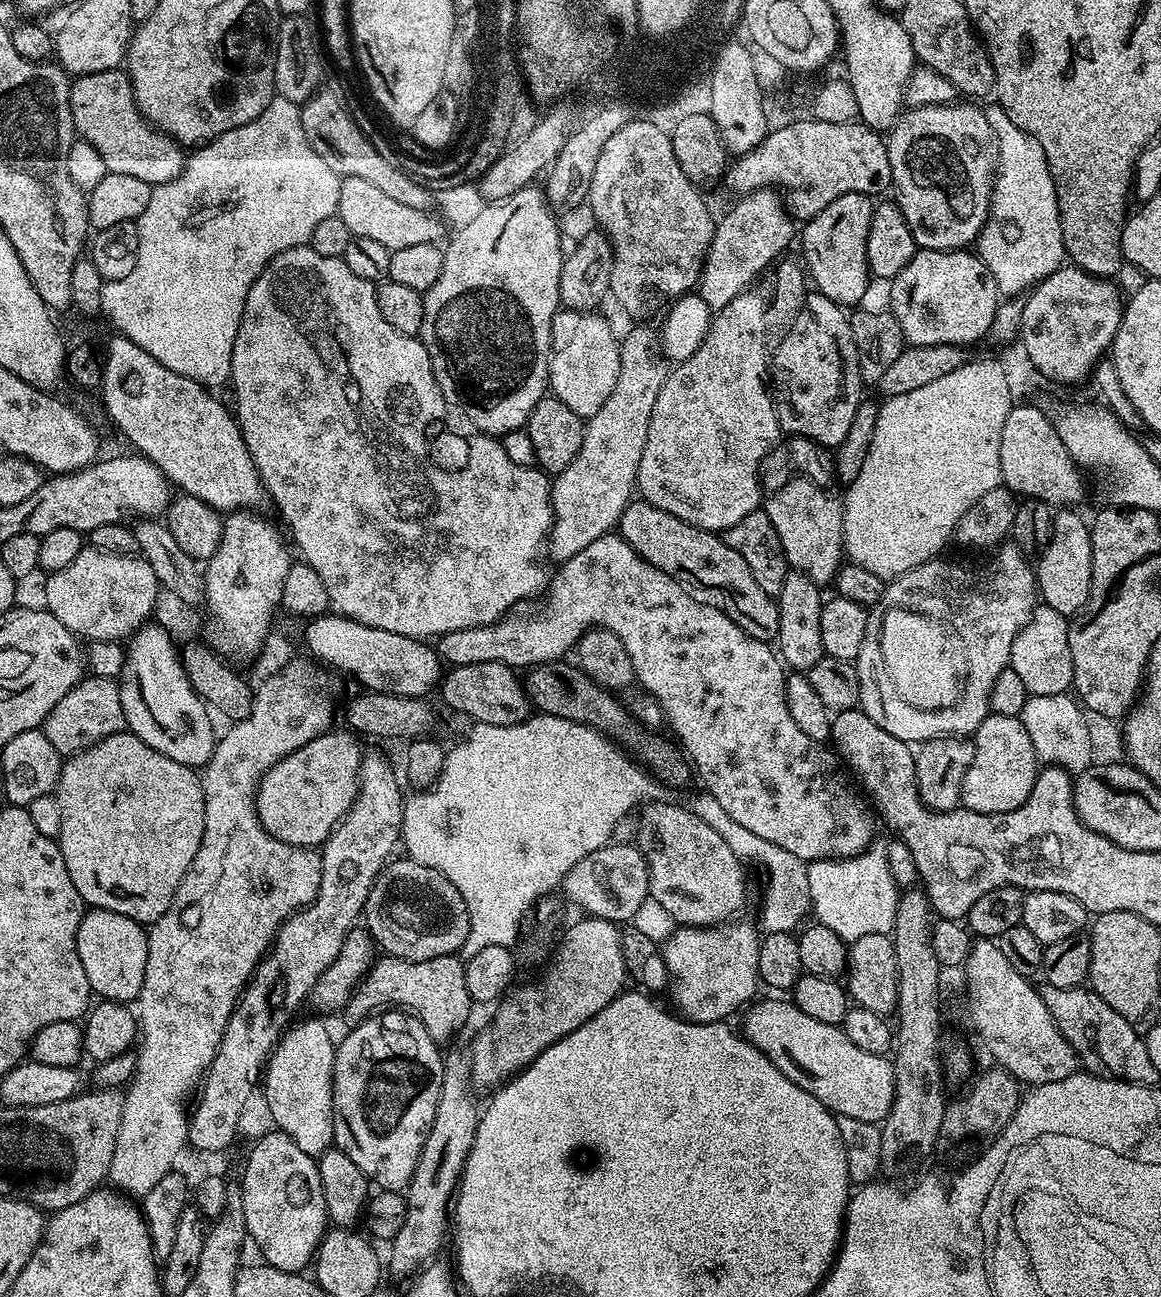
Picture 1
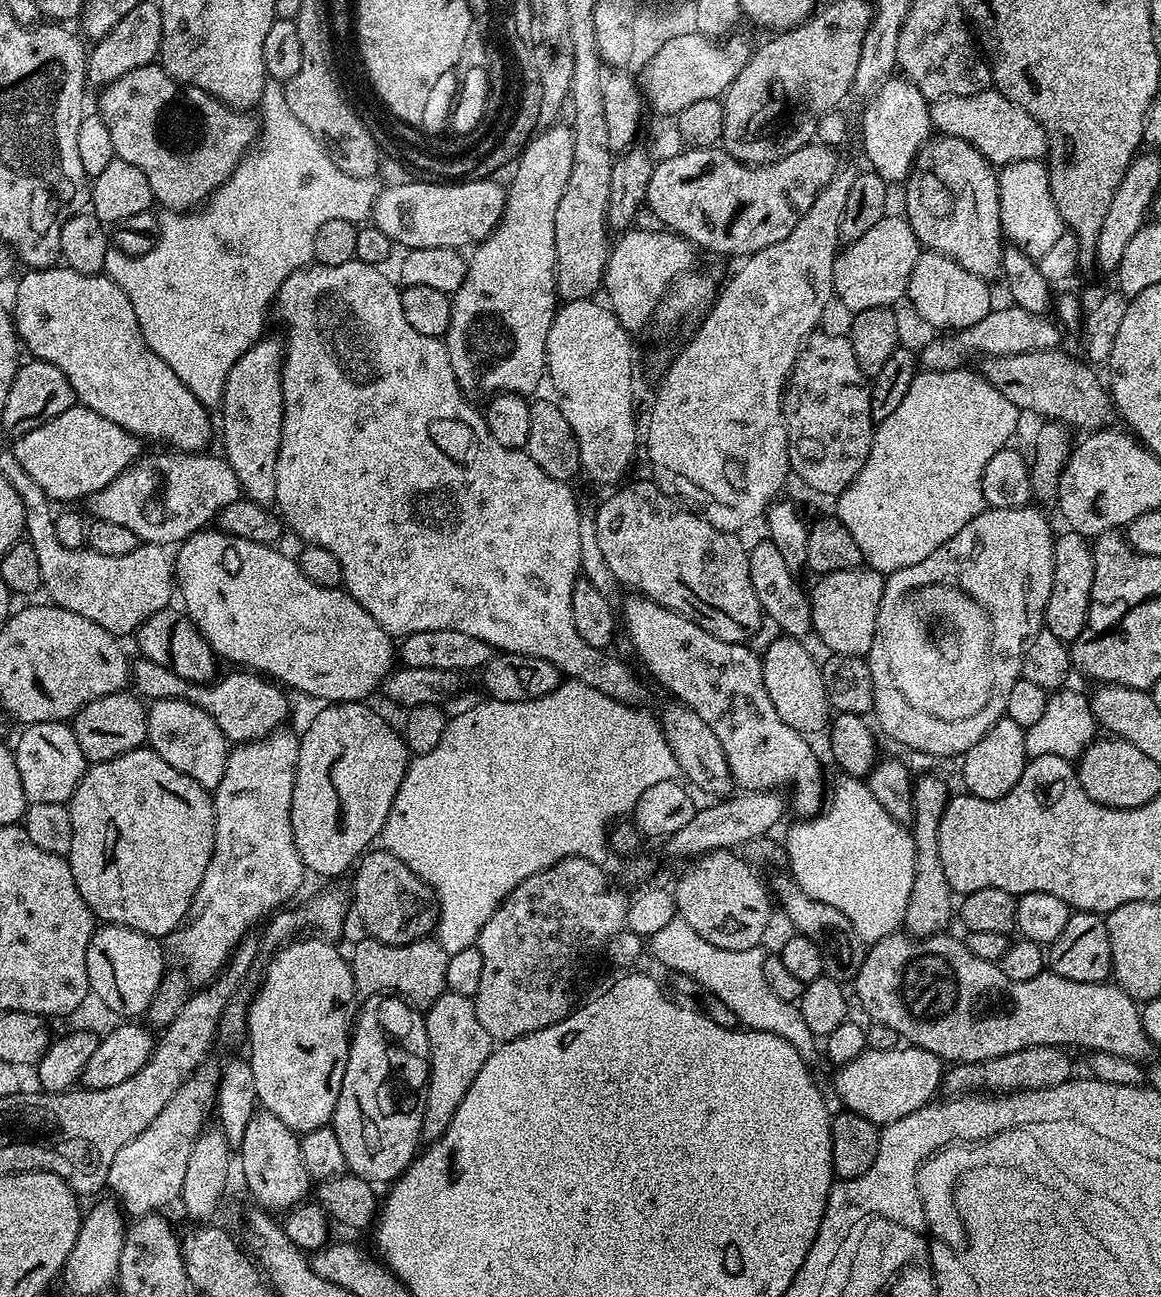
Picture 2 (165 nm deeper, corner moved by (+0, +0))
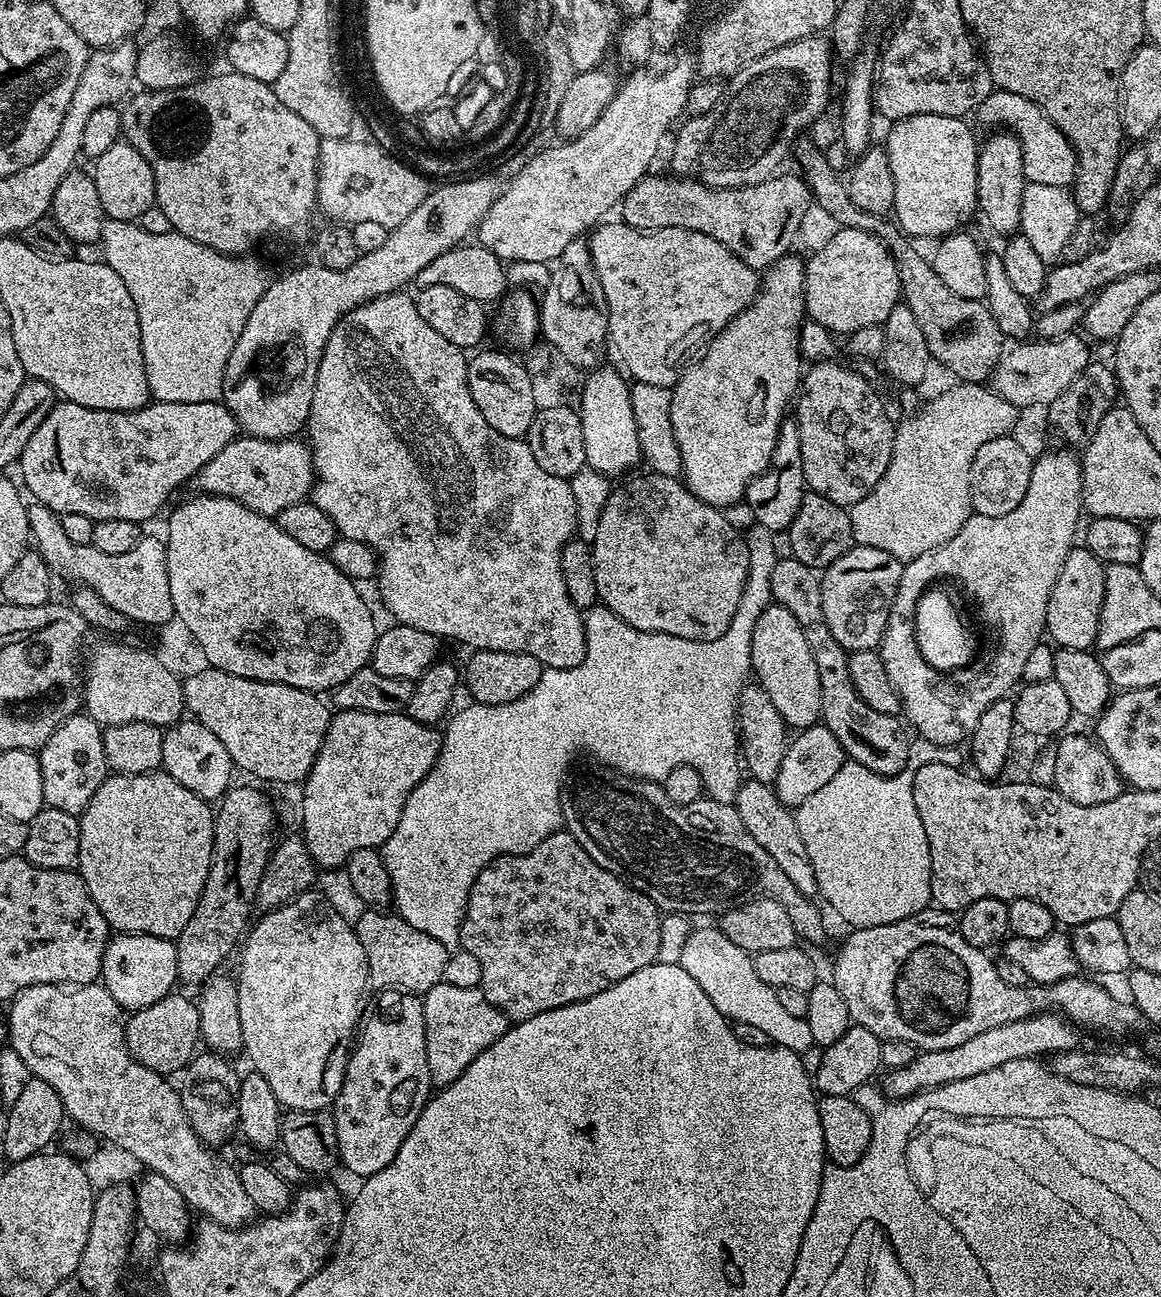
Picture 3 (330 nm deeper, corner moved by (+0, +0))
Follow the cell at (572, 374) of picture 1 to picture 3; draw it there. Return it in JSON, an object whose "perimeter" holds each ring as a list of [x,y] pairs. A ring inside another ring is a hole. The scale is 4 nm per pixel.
{"perimeter":[[[598,368],[587,376],[586,387],[582,390],[578,411],[582,424],[585,465],[595,472],[615,478],[641,461],[640,439],[637,420],[630,403],[631,387],[627,379],[617,370]]]}

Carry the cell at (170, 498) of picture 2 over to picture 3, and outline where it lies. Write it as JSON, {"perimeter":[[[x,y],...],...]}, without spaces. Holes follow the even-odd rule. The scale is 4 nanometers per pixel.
{"perimeter":[[[247,434],[232,440],[194,474],[205,496],[225,496],[263,516],[279,516],[286,506],[309,499],[314,473],[312,450],[300,438],[263,440]]]}

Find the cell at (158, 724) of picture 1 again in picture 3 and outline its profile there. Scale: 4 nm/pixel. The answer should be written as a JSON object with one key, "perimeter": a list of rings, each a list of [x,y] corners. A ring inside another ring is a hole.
{"perimeter":[[[191,718],[177,720],[175,724],[165,727],[163,733],[163,771],[174,778],[174,782],[186,786],[186,790],[198,794],[204,800],[219,801],[233,783],[234,765],[230,754],[226,754],[226,746],[222,746],[222,742],[218,742],[217,736],[210,734],[206,726]]]}

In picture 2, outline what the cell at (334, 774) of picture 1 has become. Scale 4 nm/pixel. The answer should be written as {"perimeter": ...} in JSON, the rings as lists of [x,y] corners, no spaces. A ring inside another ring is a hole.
{"perimeter":[[[332,702],[324,708],[312,720],[312,725],[300,736],[300,753],[298,754],[298,766],[296,767],[296,781],[294,782],[294,794],[292,795],[292,829],[294,830],[294,842],[298,846],[298,854],[302,858],[305,869],[316,876],[340,876],[344,871],[351,869],[359,861],[365,852],[377,843],[378,837],[383,833],[384,823],[390,814],[390,806],[394,806],[394,798],[398,794],[398,786],[402,786],[402,778],[408,769],[410,753],[404,737],[399,731],[396,732],[364,702]]]}

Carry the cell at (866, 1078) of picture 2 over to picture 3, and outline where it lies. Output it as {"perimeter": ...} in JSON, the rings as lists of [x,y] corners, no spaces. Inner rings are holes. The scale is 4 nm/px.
{"perimeter":[[[1040,1012],[1037,1016],[1006,1022],[1006,1026],[994,1026],[982,1034],[974,1034],[974,1038],[962,1042],[962,1046],[954,1046],[950,1050],[921,1051],[906,1066],[891,1069],[887,1073],[886,1092],[892,1098],[913,1096],[931,1088],[946,1086],[950,1082],[962,1082],[962,1078],[986,1074],[986,1070],[994,1070],[994,1066],[1002,1066],[1006,1062],[1046,1058],[1051,1054],[1081,1047],[1080,1036],[1081,1029],[1059,1012]]]}

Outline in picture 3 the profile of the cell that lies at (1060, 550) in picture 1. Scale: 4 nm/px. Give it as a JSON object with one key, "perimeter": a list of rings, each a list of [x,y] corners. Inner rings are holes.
{"perimeter":[[[1074,546],[1070,554],[1066,554],[1066,562],[1062,562],[1058,582],[1054,582],[1054,590],[1050,594],[1044,623],[1053,645],[1078,651],[1095,645],[1104,601],[1104,570],[1105,565],[1089,548]]]}

